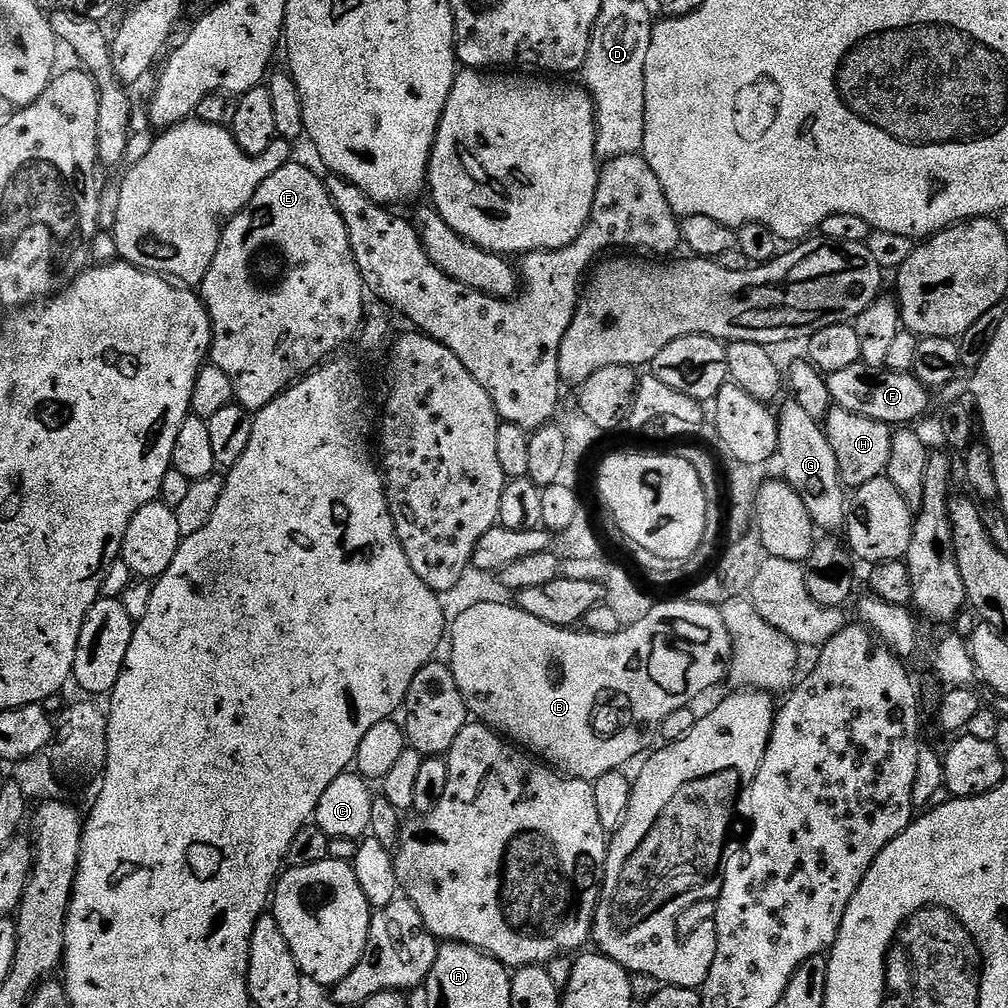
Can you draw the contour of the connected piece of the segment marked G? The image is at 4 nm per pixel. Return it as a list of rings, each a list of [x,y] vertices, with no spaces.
[[[785,399],[780,406],[778,461],[780,460],[780,468],[784,471],[781,472],[782,479],[796,491],[798,498],[802,498],[817,529],[824,534],[836,534],[846,524],[846,489],[838,474],[838,458],[834,458],[834,446],[830,446],[823,423],[810,418],[810,414],[806,414],[806,410],[802,410],[796,400]]]

